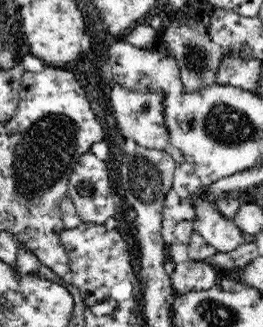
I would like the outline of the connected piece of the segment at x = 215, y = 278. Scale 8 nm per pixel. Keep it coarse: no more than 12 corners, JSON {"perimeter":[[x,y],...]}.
{"perimeter":[[209,263],[177,264],[171,278],[176,296],[207,290],[220,272]]}

